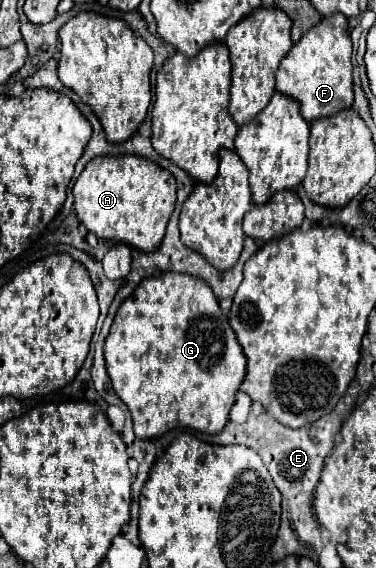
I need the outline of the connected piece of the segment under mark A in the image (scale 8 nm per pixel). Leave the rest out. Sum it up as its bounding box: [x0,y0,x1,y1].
[73,155,175,251]

